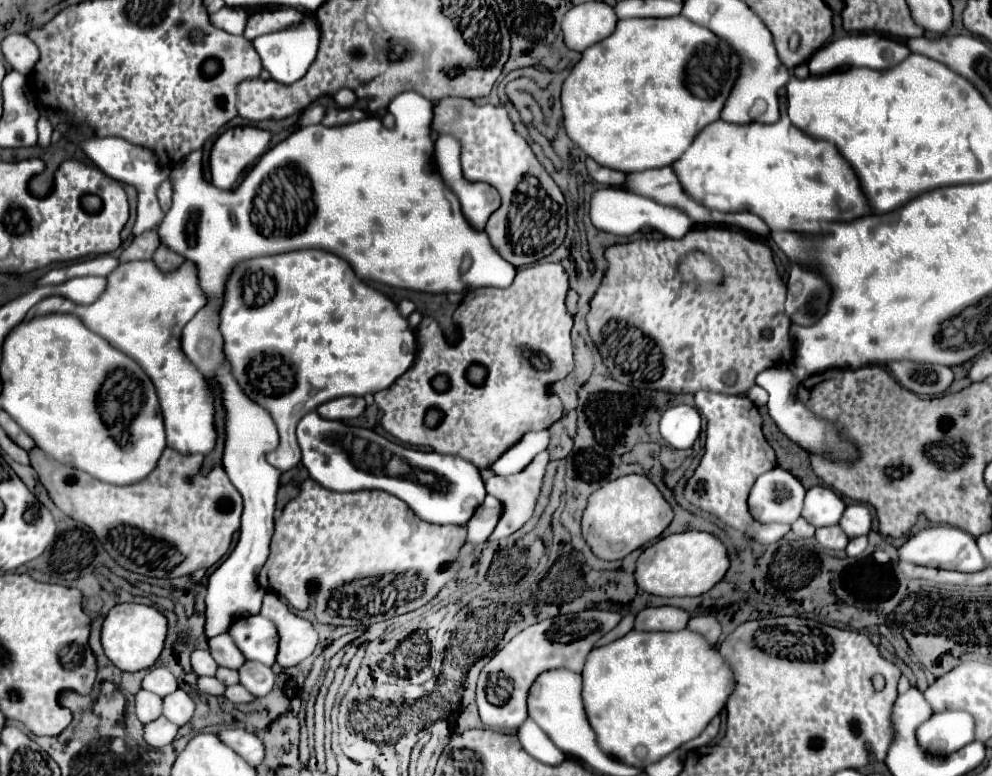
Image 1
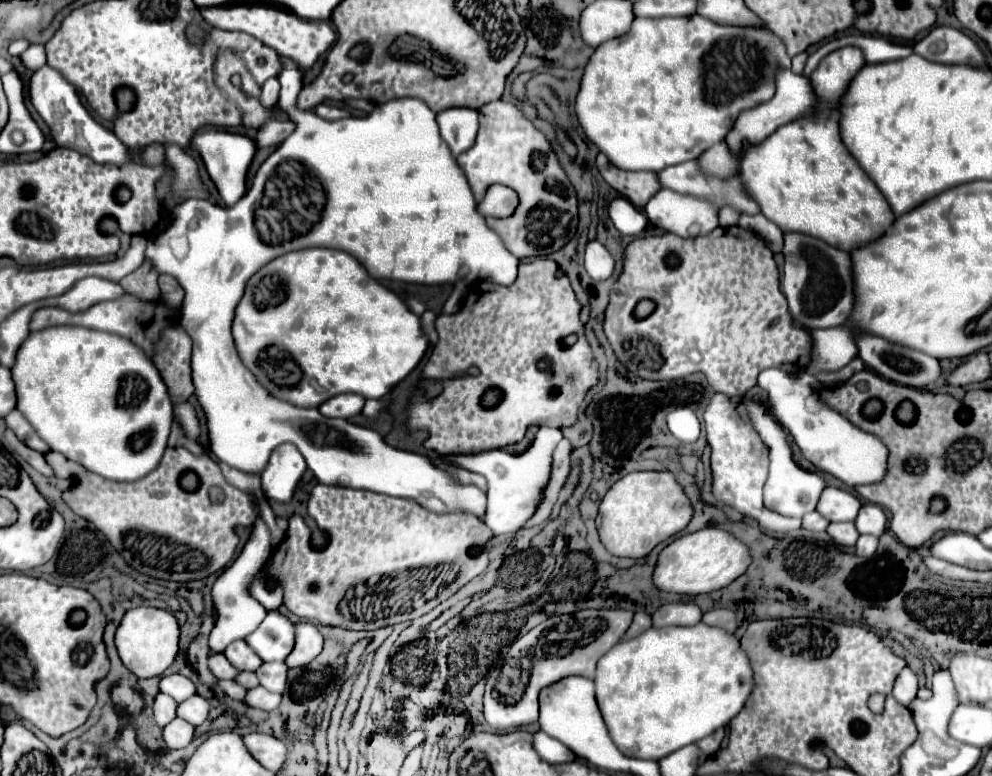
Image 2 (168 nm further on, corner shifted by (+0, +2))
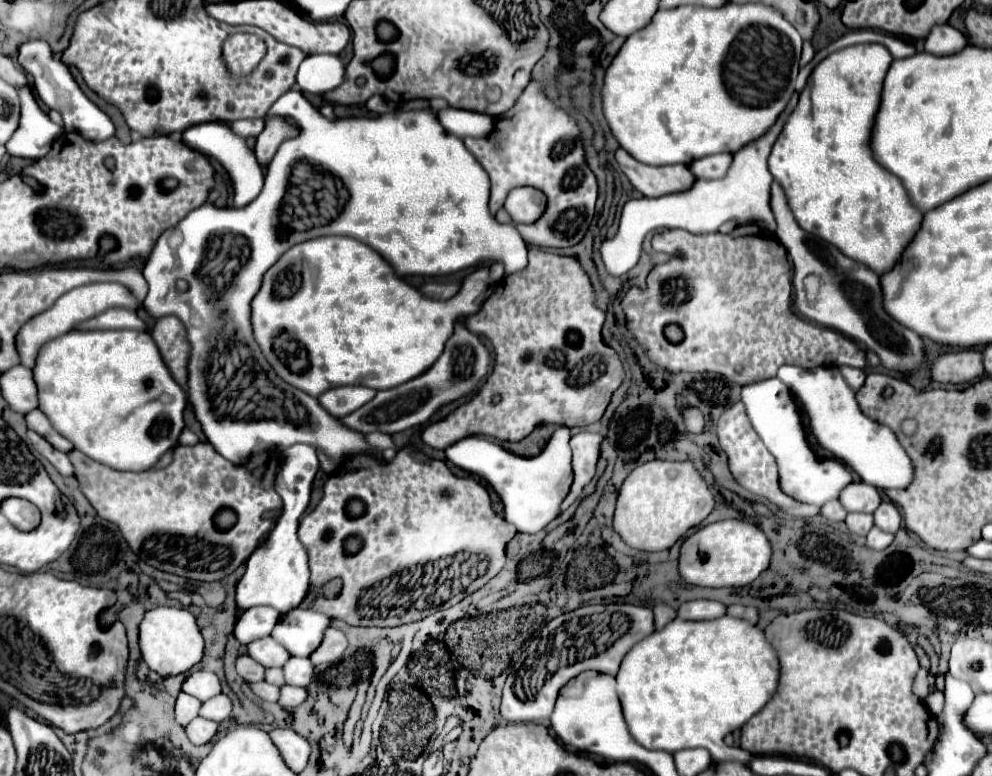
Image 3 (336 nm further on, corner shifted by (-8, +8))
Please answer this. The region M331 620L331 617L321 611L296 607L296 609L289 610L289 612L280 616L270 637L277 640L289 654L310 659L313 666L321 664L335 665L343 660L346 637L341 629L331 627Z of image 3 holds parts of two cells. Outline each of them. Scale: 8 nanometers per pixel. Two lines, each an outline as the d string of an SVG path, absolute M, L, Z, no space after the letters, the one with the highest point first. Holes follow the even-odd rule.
M296 609L280 616L270 637L295 657L308 658L322 643L326 629L331 628L331 617L314 609Z
M331 627L326 629L322 643L311 656L308 657L313 666L321 664L335 665L343 660L346 649L345 633L341 629Z

